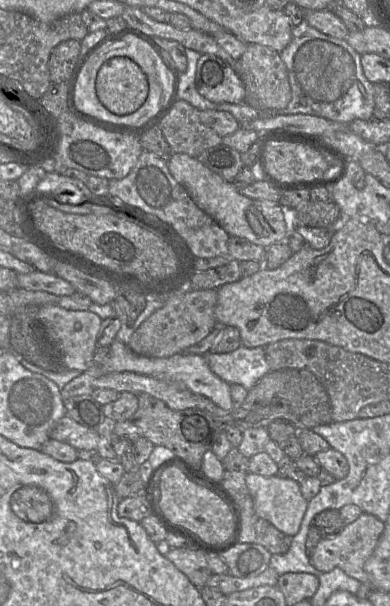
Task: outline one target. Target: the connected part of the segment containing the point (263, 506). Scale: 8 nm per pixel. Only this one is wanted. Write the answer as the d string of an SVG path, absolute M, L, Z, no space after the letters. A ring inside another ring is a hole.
M247 472L246 484L259 517L287 535L298 533L308 505L298 482Z

